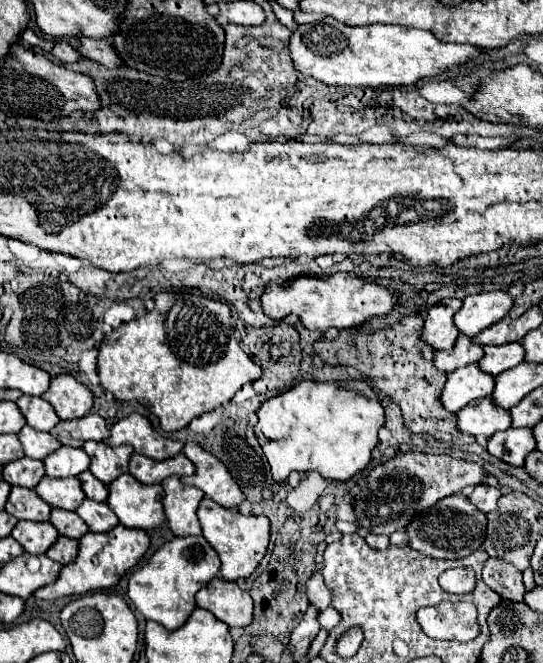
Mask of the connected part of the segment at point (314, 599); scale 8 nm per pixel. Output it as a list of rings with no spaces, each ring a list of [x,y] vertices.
[[[316,571],[310,577],[310,583],[308,583],[308,601],[312,605],[316,605],[318,611],[330,607],[330,603],[332,603],[332,593],[330,593],[330,589],[326,587],[326,583],[322,579],[322,571]]]

